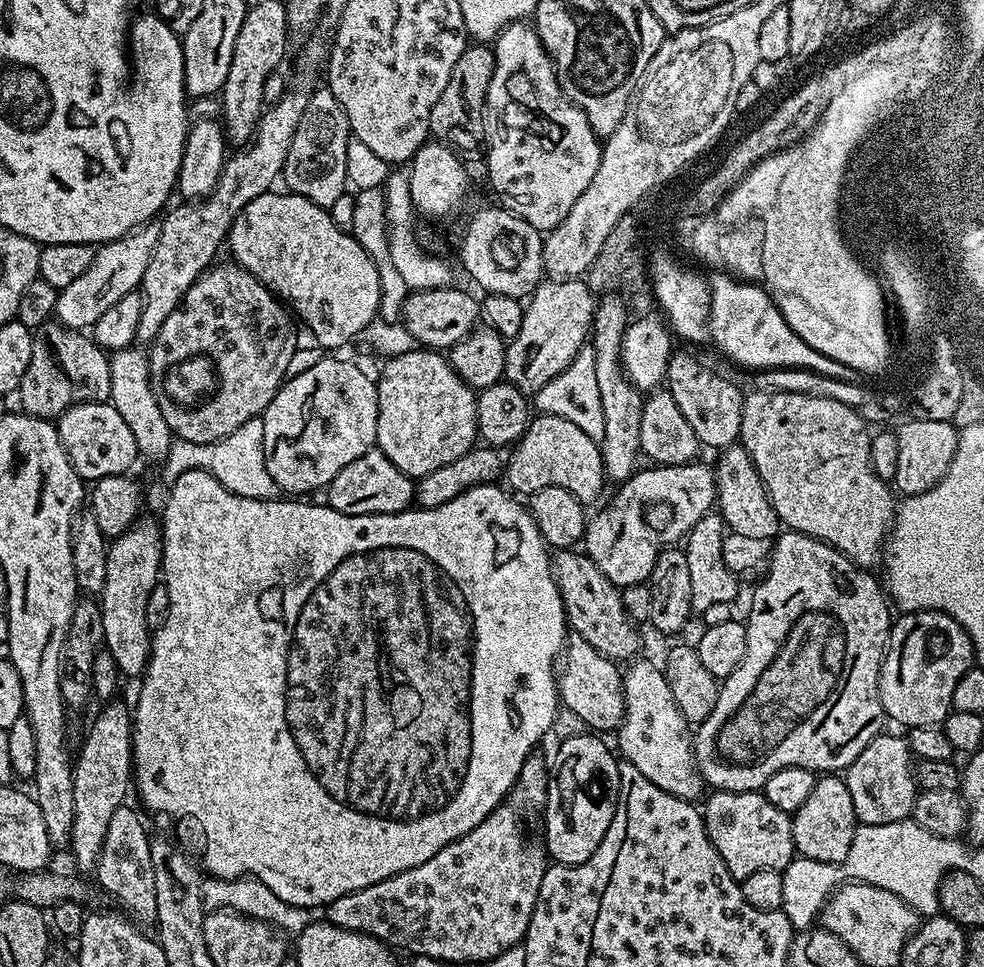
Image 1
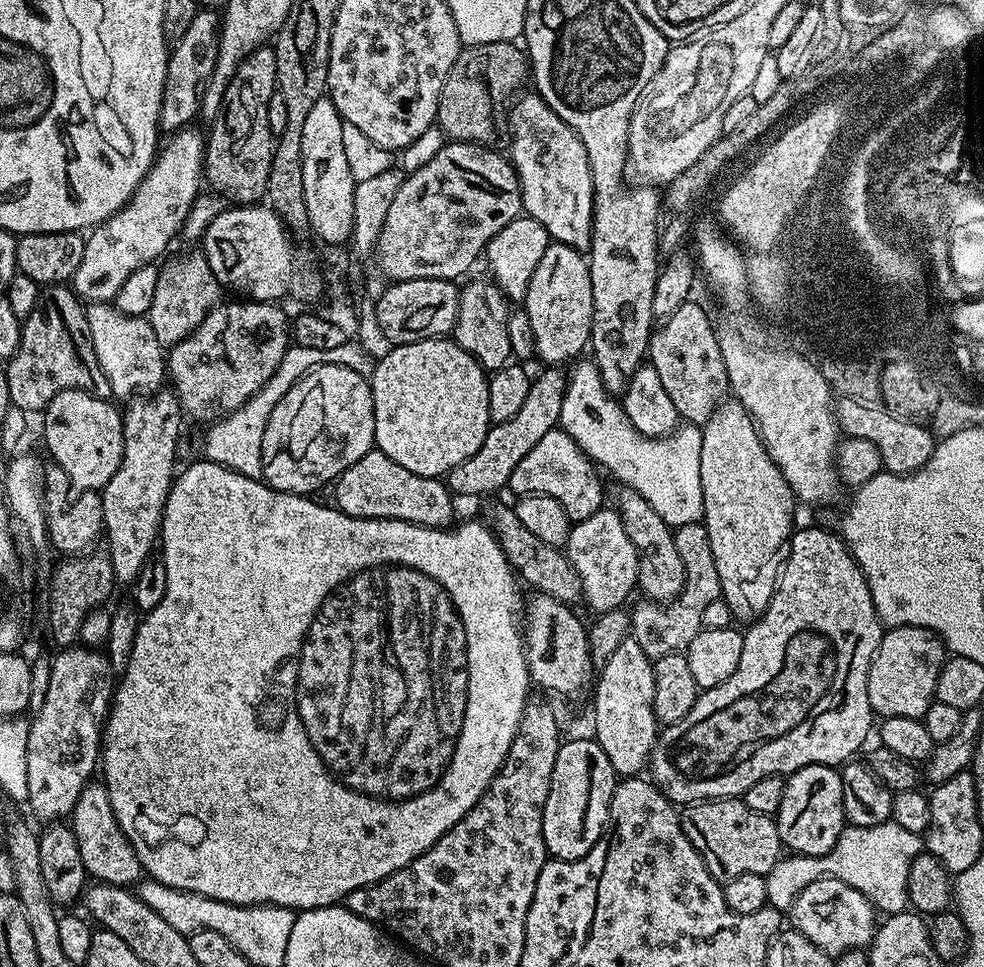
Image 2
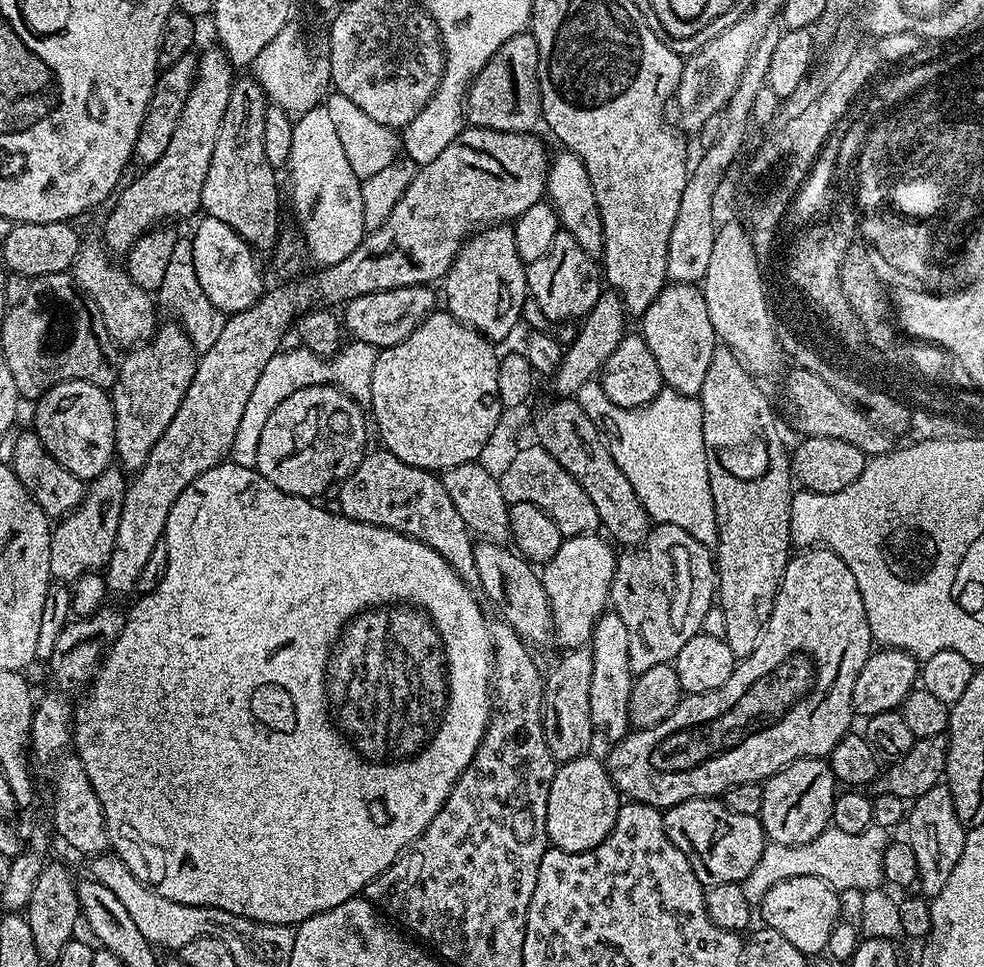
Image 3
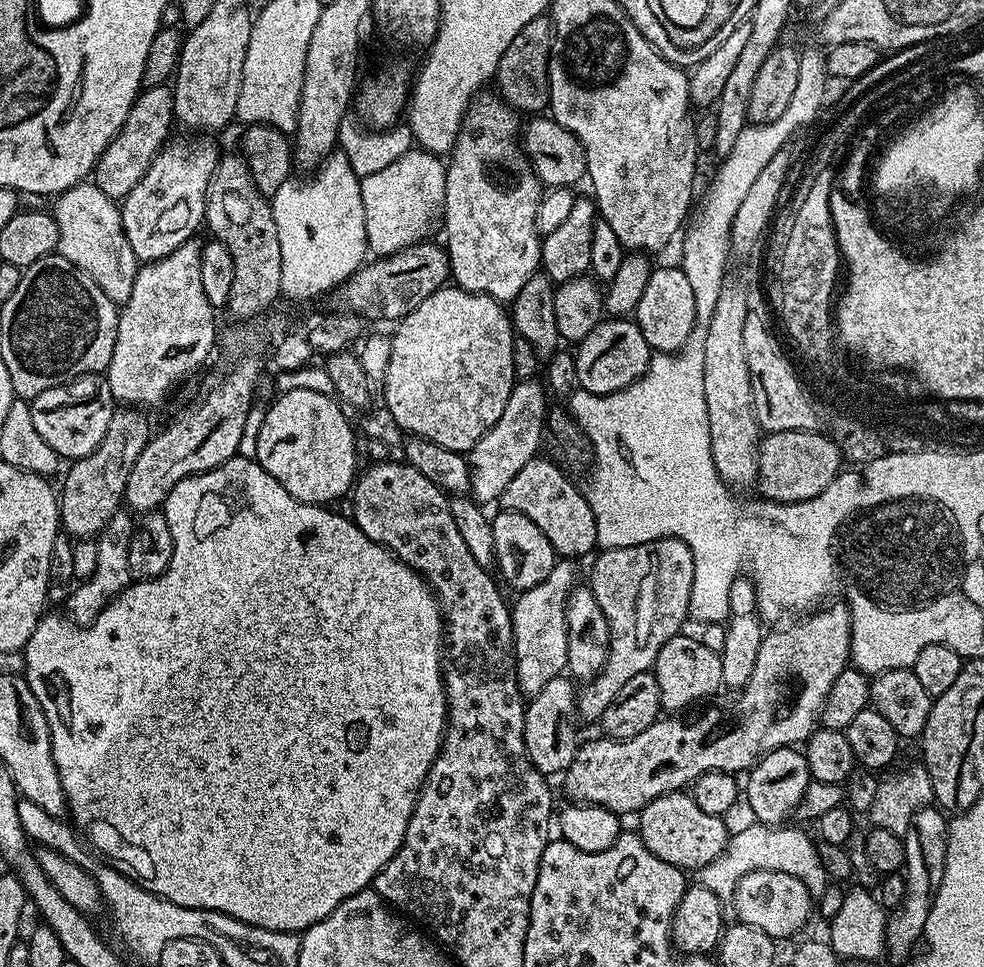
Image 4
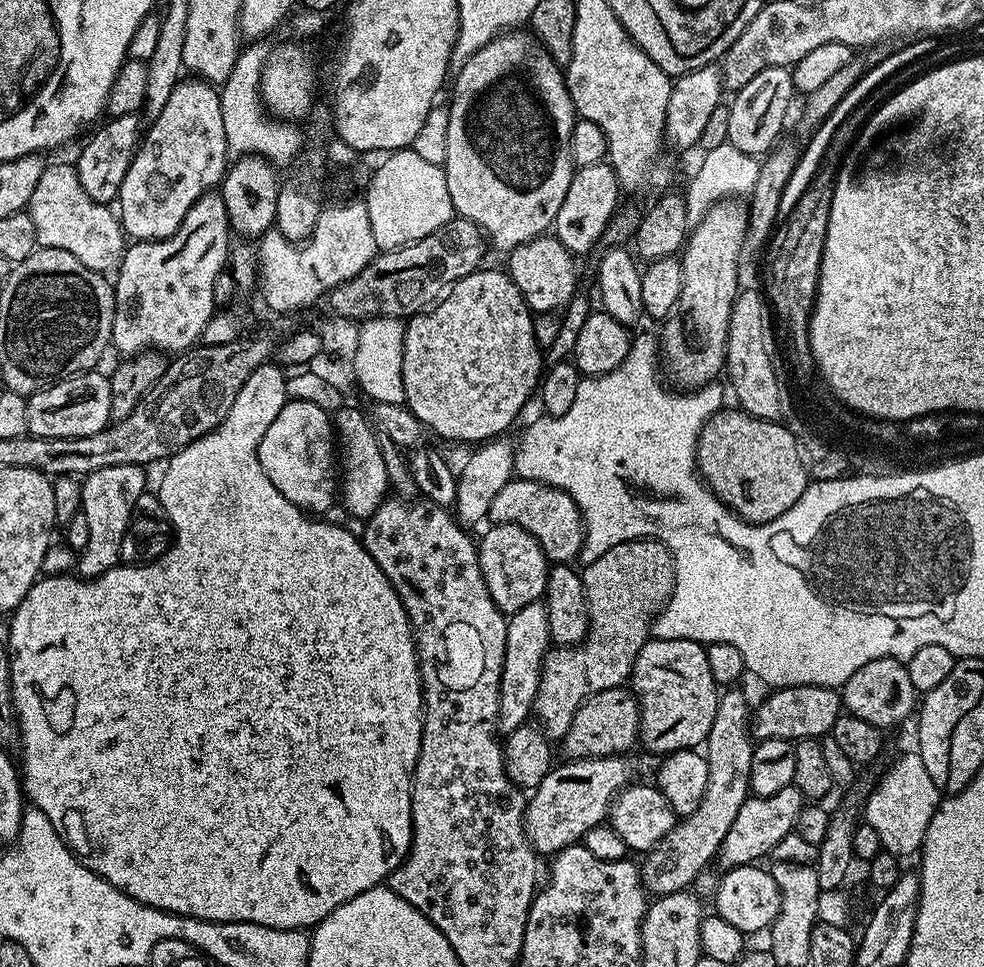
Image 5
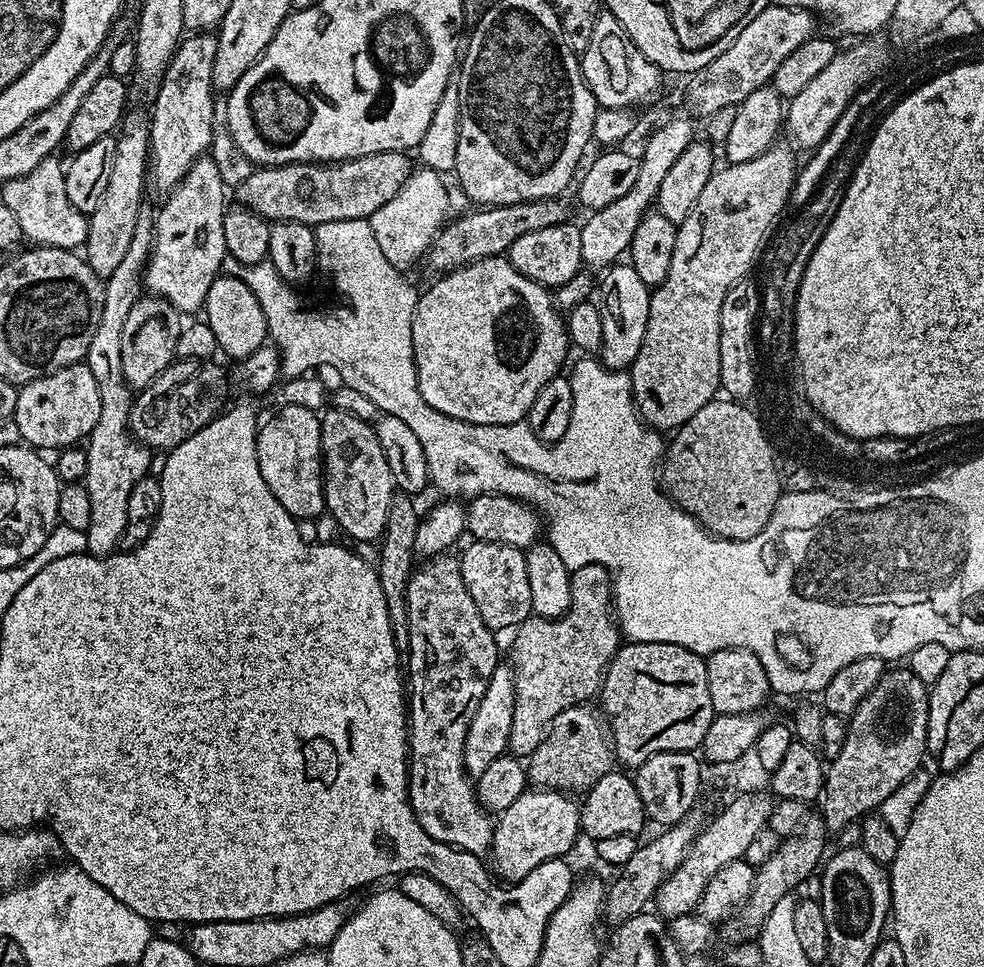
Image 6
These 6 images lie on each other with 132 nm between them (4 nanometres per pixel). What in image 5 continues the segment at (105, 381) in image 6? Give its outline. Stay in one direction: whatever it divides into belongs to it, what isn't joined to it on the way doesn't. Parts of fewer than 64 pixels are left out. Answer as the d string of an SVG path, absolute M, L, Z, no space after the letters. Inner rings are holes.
M123 464L122 466L106 466L102 470L91 472L89 476L83 477L83 488L81 490L81 509L86 514L86 522L88 523L88 525L90 525L90 542L86 542L84 551L78 560L78 572L81 577L91 578L94 576L101 576L102 574L106 574L106 570L115 568L121 563L120 555L122 554L122 538L126 534L128 523L132 521L132 517L136 511L136 503L138 502L138 498L145 495L146 492L146 489L144 489L144 487L147 486L148 480L146 477L144 477L144 472L145 469L139 464Z

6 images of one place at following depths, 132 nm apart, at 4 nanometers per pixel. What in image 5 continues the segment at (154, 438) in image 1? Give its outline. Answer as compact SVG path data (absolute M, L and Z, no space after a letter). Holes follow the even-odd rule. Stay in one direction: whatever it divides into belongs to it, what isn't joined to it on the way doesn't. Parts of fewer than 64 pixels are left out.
M49 163L45 167L38 186L34 186L34 194L30 194L26 211L34 218L39 247L66 250L66 254L74 254L78 262L95 272L108 274L119 269L126 247L126 233L120 227L119 215L109 205L99 204L86 194L71 163Z

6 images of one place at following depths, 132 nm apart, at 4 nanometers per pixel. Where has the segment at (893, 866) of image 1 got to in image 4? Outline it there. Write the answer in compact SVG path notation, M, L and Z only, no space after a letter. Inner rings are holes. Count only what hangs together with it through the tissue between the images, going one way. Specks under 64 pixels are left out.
M752 822L749 828L739 829L735 833L736 844L728 844L728 868L732 868L732 860L736 864L751 864L754 869L763 868L775 872L777 868L788 868L788 874L798 878L802 886L814 898L818 898L828 888L830 877L824 868L820 857L820 849L817 841L807 836L800 828L788 828L792 826L773 826Z

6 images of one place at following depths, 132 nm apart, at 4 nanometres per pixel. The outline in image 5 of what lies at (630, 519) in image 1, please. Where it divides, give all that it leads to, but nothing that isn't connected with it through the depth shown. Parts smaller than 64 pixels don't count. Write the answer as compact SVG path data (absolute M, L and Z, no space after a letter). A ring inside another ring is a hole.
M543 603L522 606L522 610L507 617L506 654L502 662L500 679L500 697L498 698L498 718L496 723L501 733L518 730L518 726L529 723L536 707L536 695L540 685L540 675L544 657L550 651L550 622L546 618Z

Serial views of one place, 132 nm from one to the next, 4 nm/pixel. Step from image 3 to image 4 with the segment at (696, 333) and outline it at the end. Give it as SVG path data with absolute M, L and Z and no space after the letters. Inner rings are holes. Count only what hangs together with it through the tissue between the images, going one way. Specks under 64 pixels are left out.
M653 267L646 282L646 290L642 290L642 302L638 302L634 319L653 353L676 352L688 341L696 325L696 295L683 268Z

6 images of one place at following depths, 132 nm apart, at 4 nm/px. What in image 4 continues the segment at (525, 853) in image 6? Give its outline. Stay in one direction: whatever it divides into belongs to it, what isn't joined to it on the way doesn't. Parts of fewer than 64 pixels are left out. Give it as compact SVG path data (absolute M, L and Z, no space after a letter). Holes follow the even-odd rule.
M843 602L837 604L829 603L829 608L821 607L819 610L813 611L811 614L801 615L793 624L788 624L785 628L780 628L777 632L772 632L763 637L758 650L758 662L754 662L754 674L750 674L750 682L746 682L744 688L739 689L736 705L732 708L732 720L724 720L712 732L712 724L708 720L704 720L699 724L696 720L683 720L683 715L668 714L663 718L655 720L646 730L642 730L642 734L638 734L629 740L609 740L607 738L599 738L600 740L583 741L582 747L579 749L576 760L568 767L568 771L563 773L564 788L568 791L568 800L579 802L581 804L597 804L600 808L605 808L617 814L625 814L624 812L639 813L650 802L654 802L654 798L658 798L662 794L670 794L671 792L679 792L687 789L702 774L707 772L730 772L733 774L747 773L755 764L760 761L761 756L767 752L773 752L779 748L791 748L793 746L803 745L808 739L808 735L815 732L820 724L820 711L824 709L826 698L830 694L830 690L834 686L834 682L842 674L844 668L849 667L850 657L852 655L852 619L848 613L848 606Z

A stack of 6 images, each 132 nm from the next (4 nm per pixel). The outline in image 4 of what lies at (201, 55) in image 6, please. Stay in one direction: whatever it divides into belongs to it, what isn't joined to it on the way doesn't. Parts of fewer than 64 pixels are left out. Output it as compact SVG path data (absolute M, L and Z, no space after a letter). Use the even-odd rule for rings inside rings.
M184 134L181 140L169 139L150 162L142 182L124 196L119 205L120 217L137 261L161 260L166 254L174 254L182 242L193 239L202 228L210 178L222 155L208 138L204 134Z

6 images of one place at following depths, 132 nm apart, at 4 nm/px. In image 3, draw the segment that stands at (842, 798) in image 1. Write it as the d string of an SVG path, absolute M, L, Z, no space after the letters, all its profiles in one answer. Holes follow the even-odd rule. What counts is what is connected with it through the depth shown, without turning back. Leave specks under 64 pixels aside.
M809 758L807 760L795 760L780 771L763 781L762 810L760 811L760 825L764 827L764 835L773 844L782 846L798 846L818 838L822 830L830 827L832 822L832 807L838 795L838 781L827 759Z

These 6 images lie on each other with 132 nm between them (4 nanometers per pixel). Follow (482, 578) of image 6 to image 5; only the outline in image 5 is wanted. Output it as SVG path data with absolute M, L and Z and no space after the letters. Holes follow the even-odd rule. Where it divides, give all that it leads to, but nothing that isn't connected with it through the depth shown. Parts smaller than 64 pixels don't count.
M492 524L489 529L484 537L479 537L478 551L482 578L490 590L490 596L505 614L537 603L546 590L550 567L548 555L542 550L538 538L517 524Z

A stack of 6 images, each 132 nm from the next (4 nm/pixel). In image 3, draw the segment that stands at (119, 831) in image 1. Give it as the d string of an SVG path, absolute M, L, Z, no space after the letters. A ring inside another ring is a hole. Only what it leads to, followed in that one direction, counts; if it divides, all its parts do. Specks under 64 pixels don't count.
M65 754L60 757L56 768L56 797L52 800L52 820L56 832L76 852L85 852L88 858L109 851L108 831L102 814L102 802L98 802L98 794L90 782L90 774L86 774L86 766L82 766L80 757Z

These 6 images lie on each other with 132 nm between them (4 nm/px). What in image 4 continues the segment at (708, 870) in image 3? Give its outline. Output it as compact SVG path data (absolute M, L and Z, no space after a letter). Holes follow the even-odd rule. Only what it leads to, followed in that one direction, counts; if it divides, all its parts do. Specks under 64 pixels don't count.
M684 790L654 798L654 802L640 809L638 819L638 834L646 850L658 854L662 862L670 862L675 868L699 870L728 848L730 830L724 825L725 821L714 814L706 814L706 810L701 810L698 802Z

